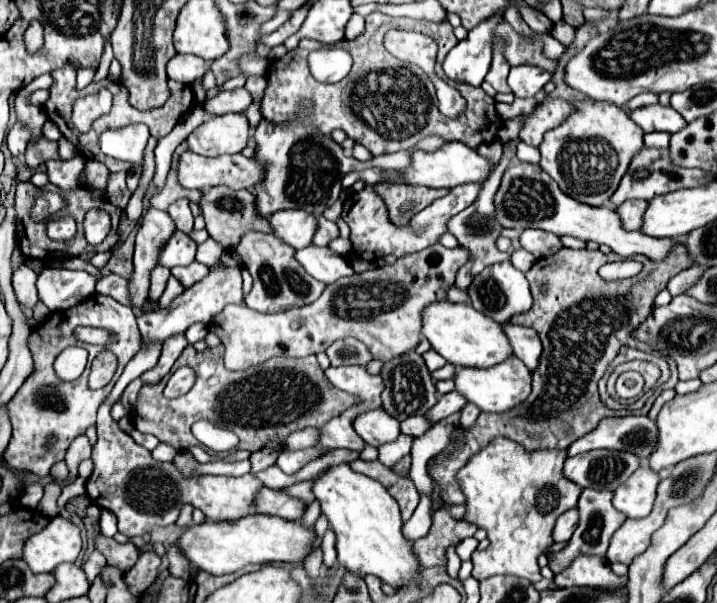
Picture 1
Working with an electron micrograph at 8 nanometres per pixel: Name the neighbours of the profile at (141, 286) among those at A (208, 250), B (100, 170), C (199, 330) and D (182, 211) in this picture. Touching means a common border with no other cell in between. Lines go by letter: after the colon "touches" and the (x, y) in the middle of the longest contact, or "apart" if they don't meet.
A: apart
B: apart
C: apart
D: touches (172, 219)

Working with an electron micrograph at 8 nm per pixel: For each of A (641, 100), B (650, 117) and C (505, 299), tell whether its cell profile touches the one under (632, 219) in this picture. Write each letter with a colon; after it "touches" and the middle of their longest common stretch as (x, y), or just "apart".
A: apart
B: apart
C: apart

